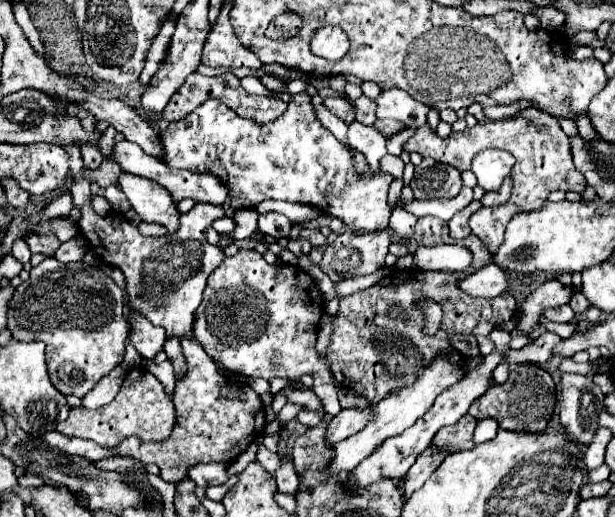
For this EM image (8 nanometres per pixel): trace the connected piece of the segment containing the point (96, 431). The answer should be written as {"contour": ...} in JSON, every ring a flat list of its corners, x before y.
{"contour":[[132,369,126,373,124,385,112,403,96,411,88,411,86,407,70,409,68,421,66,423,62,421,56,429,66,437,90,439,106,449,112,449,128,435,136,435,142,441,164,441,168,439,174,423,176,423,174,403,164,393,162,383,144,369]]}

